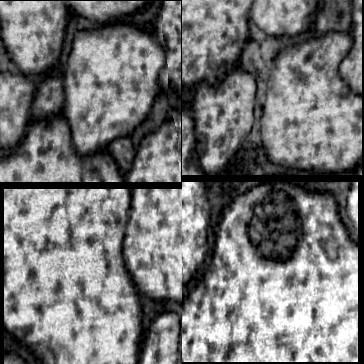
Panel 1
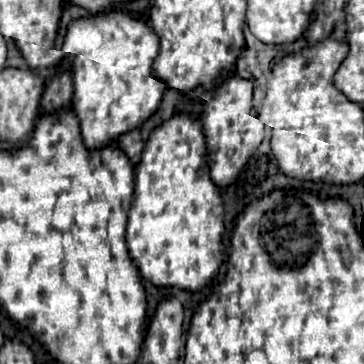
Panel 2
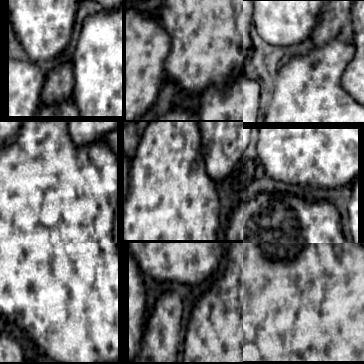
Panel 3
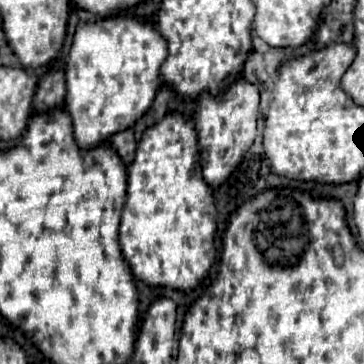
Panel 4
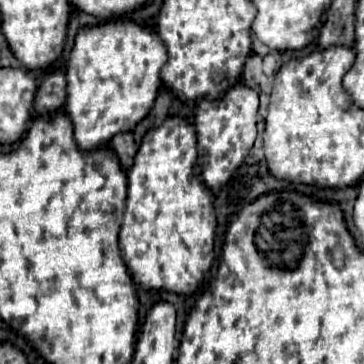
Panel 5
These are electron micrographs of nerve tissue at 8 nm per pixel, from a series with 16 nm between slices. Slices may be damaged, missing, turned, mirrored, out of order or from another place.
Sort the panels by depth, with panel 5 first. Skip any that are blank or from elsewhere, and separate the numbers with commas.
5, 1, 4, 2, 3

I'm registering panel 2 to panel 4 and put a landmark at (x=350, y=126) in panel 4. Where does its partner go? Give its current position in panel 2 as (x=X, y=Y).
(x=343, y=124)

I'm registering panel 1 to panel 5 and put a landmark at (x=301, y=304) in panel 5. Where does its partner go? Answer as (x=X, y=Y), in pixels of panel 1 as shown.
(x=294, y=296)

